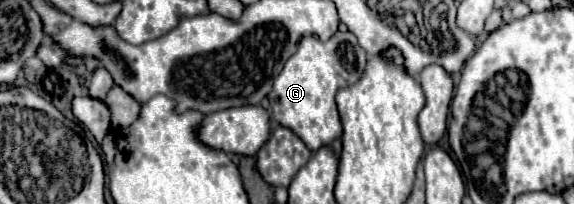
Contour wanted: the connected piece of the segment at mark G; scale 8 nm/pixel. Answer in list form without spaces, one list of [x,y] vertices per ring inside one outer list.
[[[336,31],[326,43],[316,37],[304,37],[298,51],[286,61],[282,73],[274,79],[272,93],[268,95],[272,119],[282,127],[292,129],[310,151],[330,145],[342,137],[342,125],[334,95],[338,89],[354,85],[366,67],[368,53],[358,45],[354,33]]]

